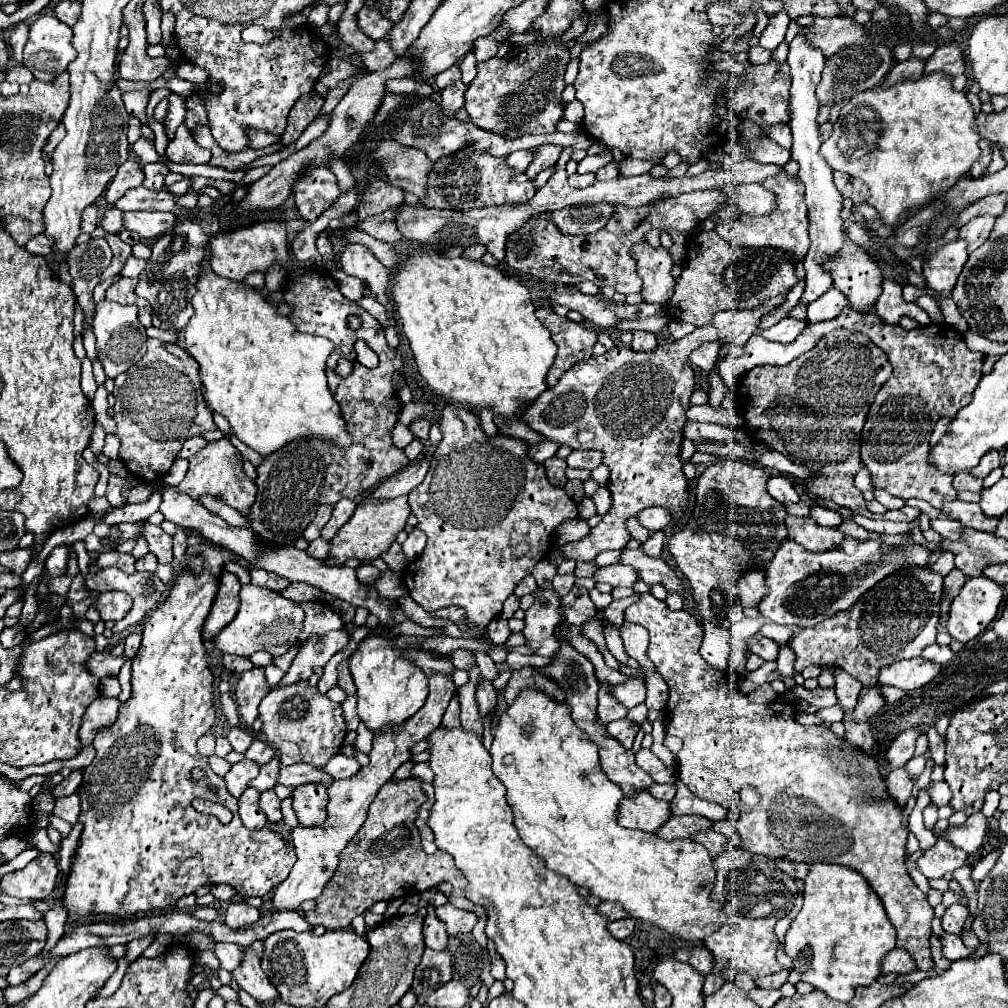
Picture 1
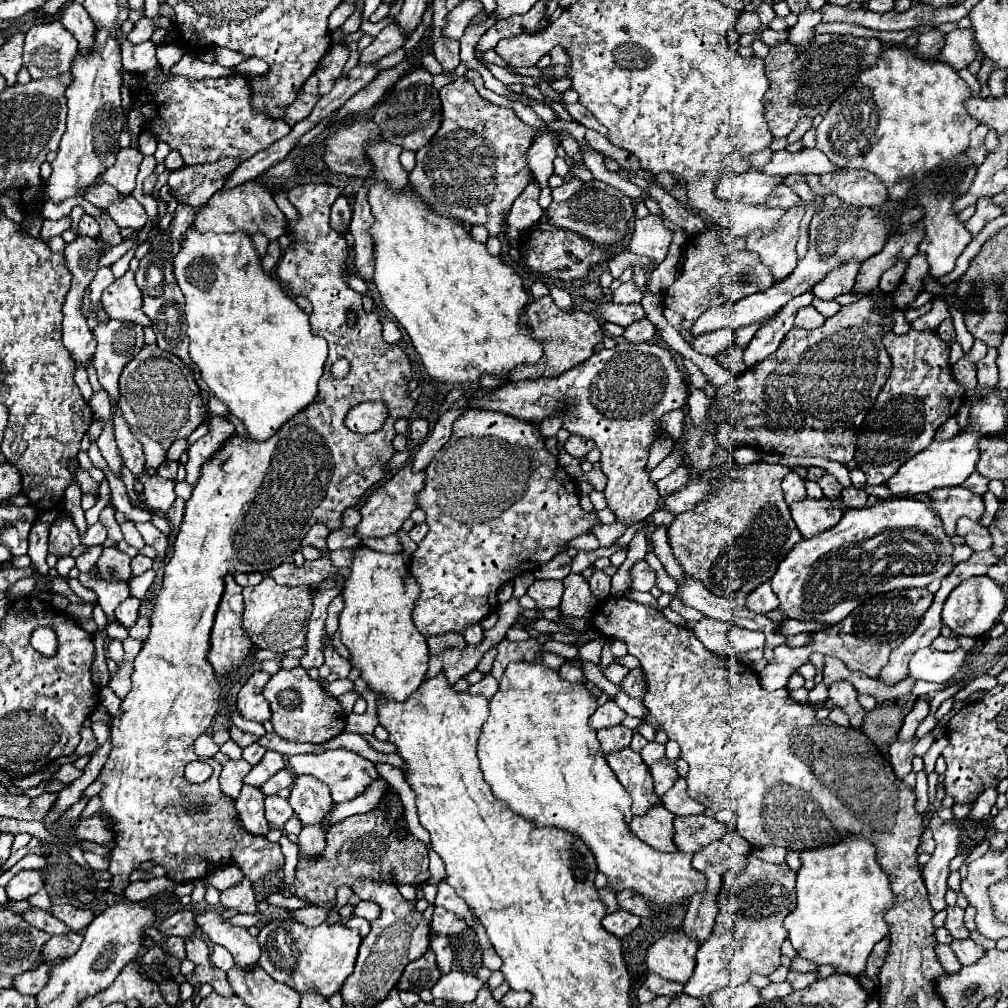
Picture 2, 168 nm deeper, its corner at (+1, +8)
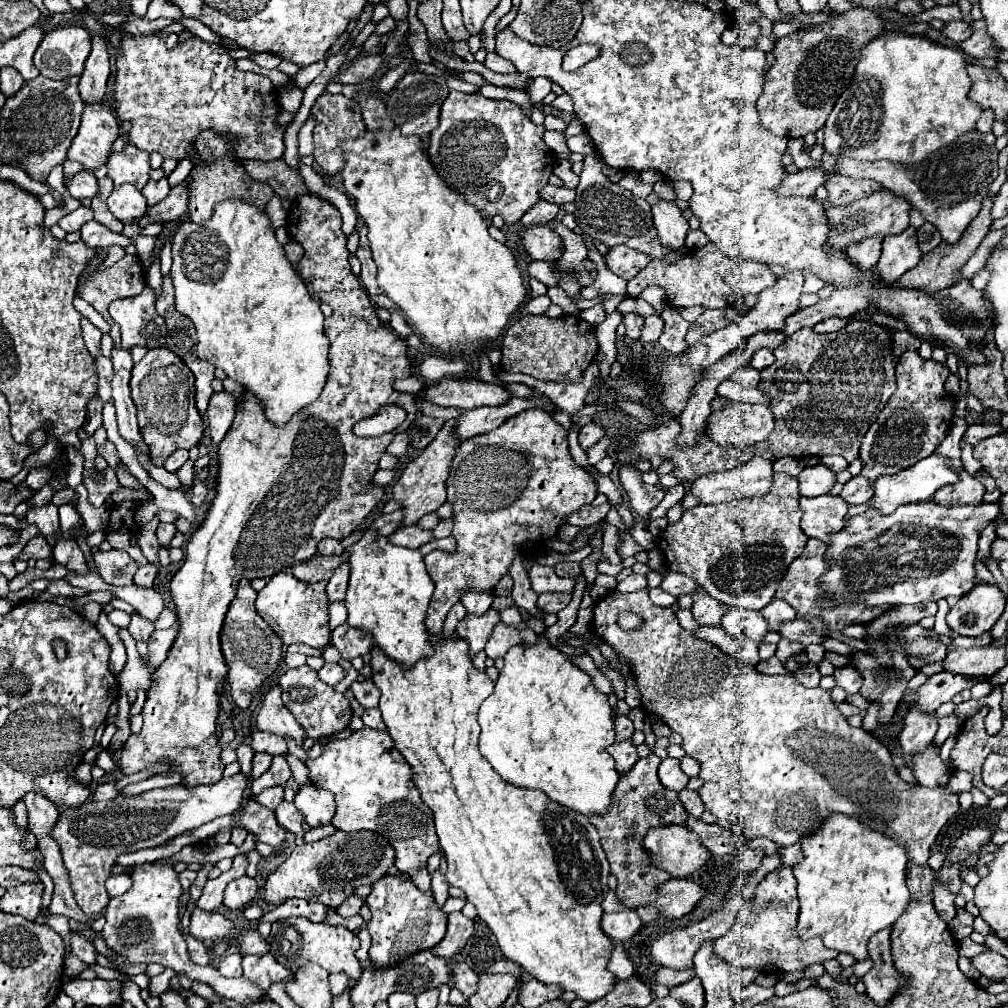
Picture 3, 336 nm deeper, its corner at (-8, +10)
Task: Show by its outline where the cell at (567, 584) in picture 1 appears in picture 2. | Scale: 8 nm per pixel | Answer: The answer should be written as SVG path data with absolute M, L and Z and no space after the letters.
M567 553L555 555L547 565L539 567L533 575L537 579L565 579L571 573L571 557Z

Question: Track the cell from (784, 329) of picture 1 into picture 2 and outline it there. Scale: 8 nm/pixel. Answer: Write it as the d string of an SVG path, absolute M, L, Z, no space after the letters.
M803 307L797 315L795 315L795 325L793 327L801 327L801 329L813 329L813 327L819 327L821 323L825 321L825 317L813 307Z

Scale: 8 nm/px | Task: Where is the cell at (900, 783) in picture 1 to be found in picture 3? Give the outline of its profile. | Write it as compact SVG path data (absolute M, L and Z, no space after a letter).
M914 705L904 719L904 729L900 733L900 745L904 753L914 755L920 753L920 749L926 749L928 743L934 739L936 731L938 731L938 721L934 713L922 713Z

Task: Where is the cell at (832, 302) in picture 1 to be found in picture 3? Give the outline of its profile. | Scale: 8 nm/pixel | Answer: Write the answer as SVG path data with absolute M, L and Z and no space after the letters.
M866 237L858 243L848 245L846 255L862 269L872 269L880 259L880 245L882 245L882 237Z

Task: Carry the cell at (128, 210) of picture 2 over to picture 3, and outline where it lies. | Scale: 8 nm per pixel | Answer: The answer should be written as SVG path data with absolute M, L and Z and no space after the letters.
M134 185L114 187L106 203L110 213L126 225L134 223L134 217L140 217L148 207L144 195Z

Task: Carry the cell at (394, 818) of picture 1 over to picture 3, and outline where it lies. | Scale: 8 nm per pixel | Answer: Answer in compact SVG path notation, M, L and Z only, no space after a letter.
M336 831L316 843L304 843L296 847L290 857L274 873L268 875L264 885L264 899L272 905L278 905L298 897L308 901L320 901L322 905L336 909L344 903L346 897L354 893L356 887L378 881L392 865L394 849L384 837L378 837L378 833Z

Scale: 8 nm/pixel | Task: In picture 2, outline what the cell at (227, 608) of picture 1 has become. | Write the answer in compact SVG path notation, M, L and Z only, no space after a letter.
M225 575L225 591L223 591L223 597L219 601L219 609L217 609L217 615L215 615L215 623L213 623L213 631L211 631L211 637L209 637L209 653L207 653L207 659L209 663L213 665L215 673L217 675L225 675L227 671L235 669L237 665L241 665L241 661L245 657L251 655L251 651L255 649L251 643L249 643L249 637L245 635L243 627L241 627L241 617L243 617L243 597L241 597L241 585L235 583L233 575Z

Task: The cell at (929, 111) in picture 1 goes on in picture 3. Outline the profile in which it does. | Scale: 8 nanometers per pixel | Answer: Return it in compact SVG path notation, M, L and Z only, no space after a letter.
M884 31L862 47L854 77L826 119L824 149L858 161L890 159L902 165L918 165L934 153L934 149L950 145L962 133L976 129L982 107L968 99L968 89L970 77L966 73L966 55L962 51L934 43L926 37Z

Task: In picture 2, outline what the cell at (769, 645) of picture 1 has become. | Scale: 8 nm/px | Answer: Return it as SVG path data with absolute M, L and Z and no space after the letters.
M731 625L729 639L731 639L735 651L739 651L739 653L745 653L745 651L751 651L751 649L765 645L763 631L749 631L749 629L743 629L737 625Z

